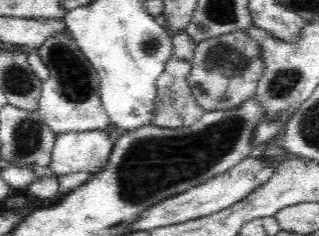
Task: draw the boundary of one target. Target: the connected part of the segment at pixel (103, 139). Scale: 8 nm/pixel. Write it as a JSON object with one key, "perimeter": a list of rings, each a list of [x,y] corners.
{"perimeter":[[[105,129],[87,130],[85,132],[63,132],[57,134],[55,146],[51,152],[51,164],[49,167],[56,175],[73,174],[73,172],[89,172],[97,174],[107,166],[114,142]]]}

